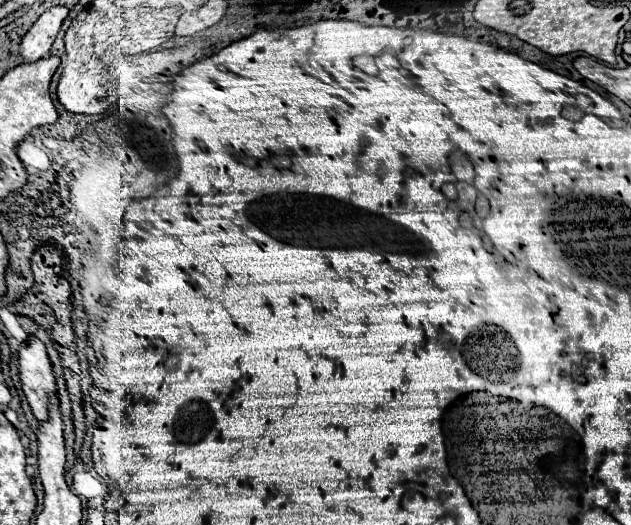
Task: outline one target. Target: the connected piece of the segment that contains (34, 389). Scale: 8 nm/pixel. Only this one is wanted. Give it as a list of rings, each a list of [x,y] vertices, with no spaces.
[[[30,336],[20,348],[20,380],[34,418],[38,422],[46,422],[50,396],[56,396],[56,382],[46,348],[34,336]]]

